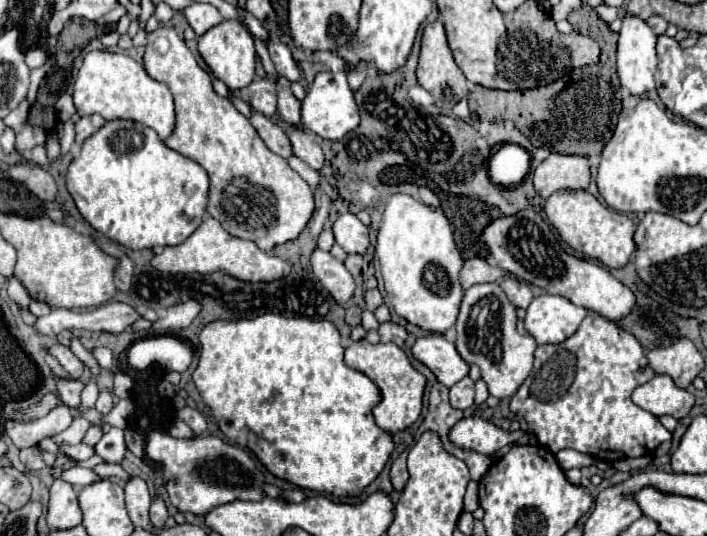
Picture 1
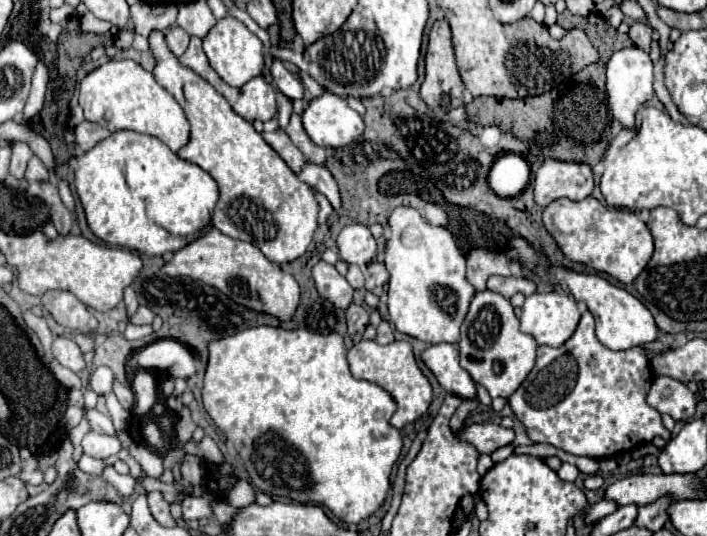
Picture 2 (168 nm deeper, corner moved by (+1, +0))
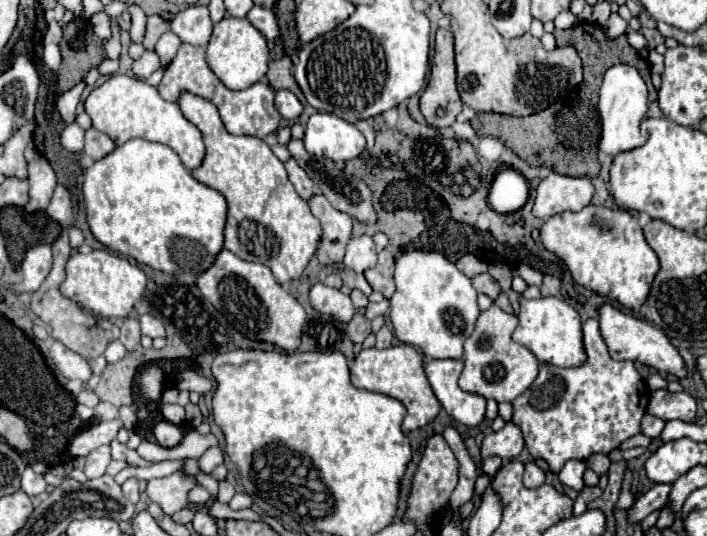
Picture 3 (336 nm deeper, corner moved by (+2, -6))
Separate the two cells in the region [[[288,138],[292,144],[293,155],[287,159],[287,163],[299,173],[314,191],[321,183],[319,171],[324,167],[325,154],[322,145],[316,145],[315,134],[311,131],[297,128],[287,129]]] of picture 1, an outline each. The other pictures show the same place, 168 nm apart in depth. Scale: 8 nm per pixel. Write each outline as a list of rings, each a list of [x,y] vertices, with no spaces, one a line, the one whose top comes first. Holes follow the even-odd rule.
[[[294,127],[287,129],[287,135],[292,144],[293,154],[308,167],[319,172],[324,167],[325,154],[322,145],[314,143],[314,139],[317,141],[316,135],[306,128],[301,130]]]
[[[294,154],[287,159],[287,163],[290,167],[292,167],[292,169],[299,173],[300,177],[308,183],[308,186],[311,187],[313,191],[321,183],[319,172],[314,171],[311,167],[308,167],[306,163],[304,163],[301,159],[298,159],[298,157]]]

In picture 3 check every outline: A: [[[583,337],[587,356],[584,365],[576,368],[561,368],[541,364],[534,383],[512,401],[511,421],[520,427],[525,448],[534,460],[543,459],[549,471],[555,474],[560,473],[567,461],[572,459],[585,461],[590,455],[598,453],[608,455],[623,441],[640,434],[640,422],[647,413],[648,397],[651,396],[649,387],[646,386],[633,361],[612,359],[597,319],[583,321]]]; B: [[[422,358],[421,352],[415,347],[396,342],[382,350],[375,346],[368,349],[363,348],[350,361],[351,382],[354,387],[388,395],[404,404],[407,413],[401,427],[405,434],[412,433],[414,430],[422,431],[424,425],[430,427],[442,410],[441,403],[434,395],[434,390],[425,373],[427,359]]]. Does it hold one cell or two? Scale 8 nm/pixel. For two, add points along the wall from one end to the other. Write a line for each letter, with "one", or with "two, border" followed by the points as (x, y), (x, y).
A: one
B: one

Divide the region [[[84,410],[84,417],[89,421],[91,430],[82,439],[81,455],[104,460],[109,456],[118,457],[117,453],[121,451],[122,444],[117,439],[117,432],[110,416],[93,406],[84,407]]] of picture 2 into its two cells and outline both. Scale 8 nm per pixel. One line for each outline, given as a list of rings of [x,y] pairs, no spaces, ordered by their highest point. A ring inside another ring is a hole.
[[[93,406],[84,407],[84,410],[84,417],[89,421],[91,431],[98,433],[98,435],[116,436],[116,429],[107,413],[104,411],[100,412]]]
[[[89,431],[83,437],[80,444],[81,455],[91,456],[97,459],[106,459],[109,456],[118,457],[122,444],[116,436],[98,435],[93,431]]]

